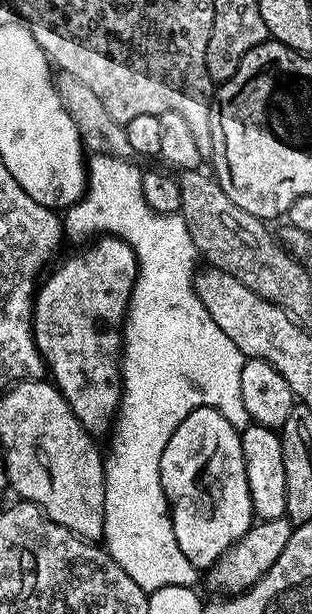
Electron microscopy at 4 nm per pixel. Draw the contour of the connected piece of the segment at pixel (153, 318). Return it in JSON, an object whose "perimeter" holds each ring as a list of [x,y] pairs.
{"perimeter":[[[93,156],[87,162],[87,189],[85,195],[74,204],[68,207],[63,214],[63,225],[65,227],[66,239],[71,243],[81,242],[77,244],[85,244],[90,240],[96,239],[98,236],[112,236],[121,238],[131,247],[137,257],[137,282],[133,286],[133,291],[129,297],[129,308],[125,312],[125,320],[123,323],[123,349],[121,351],[121,405],[117,407],[117,416],[113,419],[111,427],[111,435],[113,439],[109,442],[109,454],[104,455],[105,459],[105,533],[103,535],[104,549],[109,551],[109,555],[115,560],[115,564],[119,564],[119,568],[123,568],[123,572],[127,572],[127,576],[131,576],[131,580],[135,580],[135,584],[139,584],[139,588],[143,588],[146,592],[152,592],[163,588],[164,586],[191,586],[196,587],[198,567],[191,564],[191,560],[187,560],[187,556],[183,556],[183,552],[179,548],[179,540],[175,540],[175,528],[173,527],[173,518],[169,514],[169,501],[165,498],[163,492],[163,484],[161,483],[161,473],[159,472],[159,460],[163,456],[163,448],[167,448],[167,440],[171,440],[171,436],[175,432],[175,428],[179,428],[179,424],[183,424],[183,420],[187,420],[187,416],[192,410],[198,410],[200,406],[210,406],[217,409],[222,416],[226,418],[238,432],[246,430],[249,425],[249,413],[247,407],[243,404],[243,388],[239,385],[239,376],[243,376],[243,364],[245,363],[245,355],[239,352],[239,348],[235,348],[235,344],[231,340],[231,336],[227,336],[227,332],[223,332],[223,328],[219,328],[219,324],[215,324],[215,320],[211,320],[211,316],[207,312],[207,308],[203,308],[203,304],[199,300],[199,296],[193,287],[193,279],[199,269],[199,255],[195,244],[191,240],[191,232],[187,232],[187,224],[182,220],[180,213],[175,214],[157,214],[151,208],[151,204],[147,204],[147,200],[143,200],[143,180],[141,179],[142,167],[136,166],[136,161],[128,158],[111,158],[108,156]]]}

